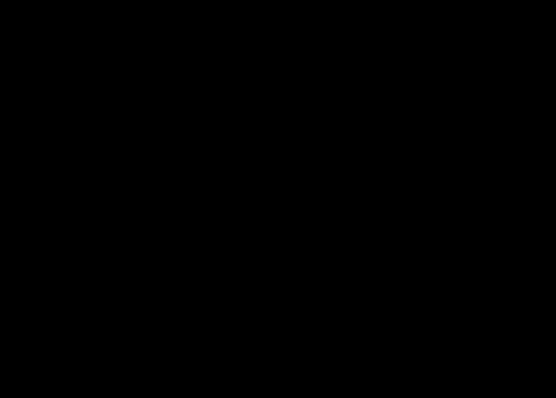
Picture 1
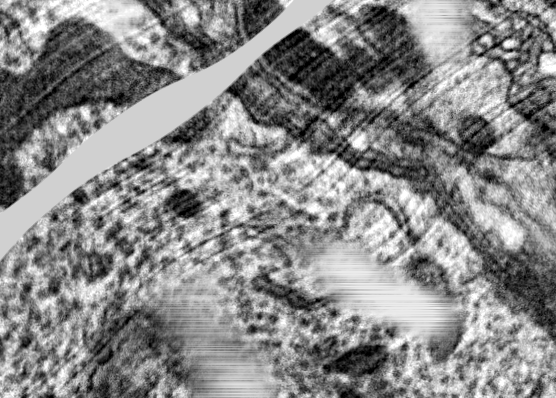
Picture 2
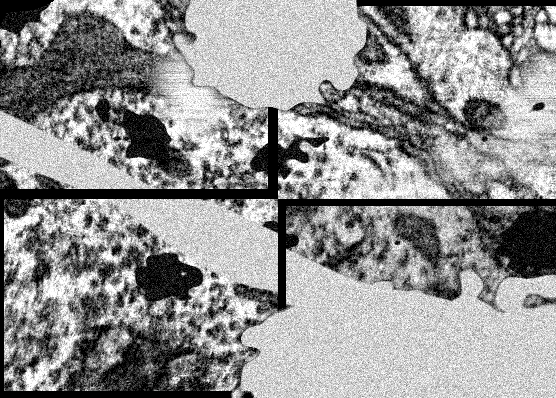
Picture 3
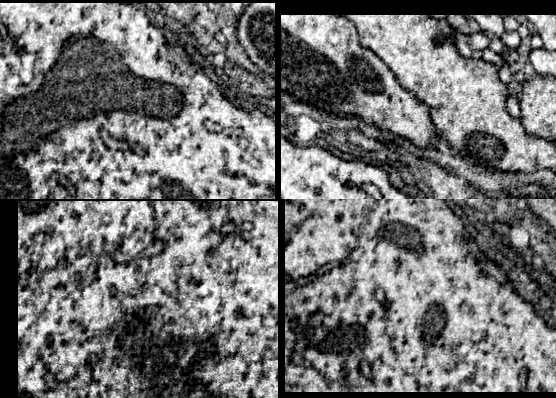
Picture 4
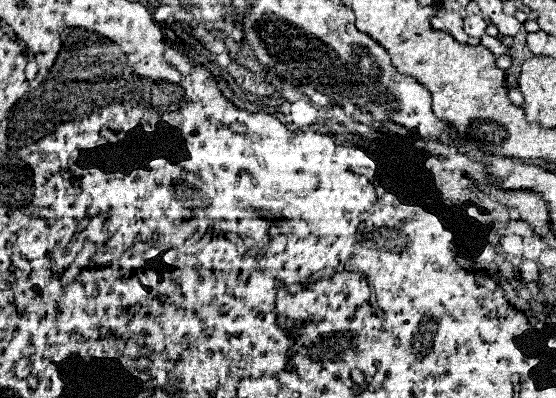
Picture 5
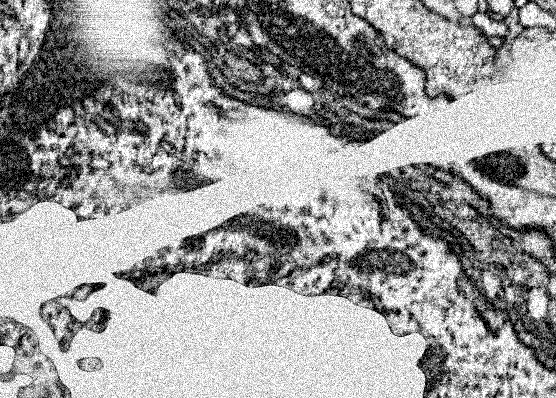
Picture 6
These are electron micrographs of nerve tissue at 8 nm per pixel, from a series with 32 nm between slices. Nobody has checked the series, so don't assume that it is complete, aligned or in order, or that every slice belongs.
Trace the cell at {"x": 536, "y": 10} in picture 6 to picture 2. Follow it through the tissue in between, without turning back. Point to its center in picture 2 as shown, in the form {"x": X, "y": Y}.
{"x": 553, "y": 65}

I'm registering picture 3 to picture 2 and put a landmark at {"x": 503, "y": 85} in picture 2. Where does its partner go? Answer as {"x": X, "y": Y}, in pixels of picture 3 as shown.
{"x": 503, "y": 63}

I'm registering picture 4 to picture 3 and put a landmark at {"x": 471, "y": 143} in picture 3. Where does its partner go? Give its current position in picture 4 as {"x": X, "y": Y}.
{"x": 465, "y": 174}

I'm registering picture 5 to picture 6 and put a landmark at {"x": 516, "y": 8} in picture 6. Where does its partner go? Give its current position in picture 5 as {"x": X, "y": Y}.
{"x": 524, "y": 32}

